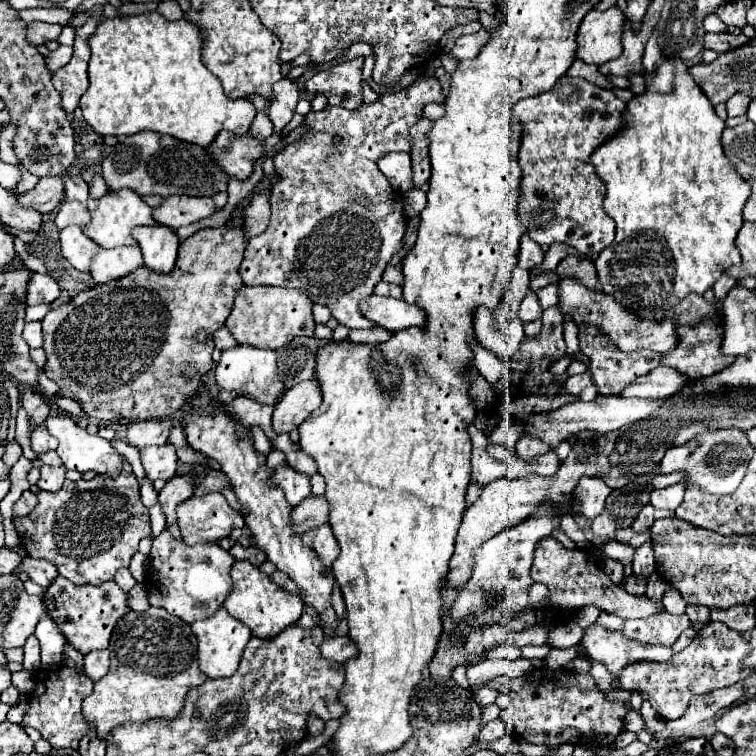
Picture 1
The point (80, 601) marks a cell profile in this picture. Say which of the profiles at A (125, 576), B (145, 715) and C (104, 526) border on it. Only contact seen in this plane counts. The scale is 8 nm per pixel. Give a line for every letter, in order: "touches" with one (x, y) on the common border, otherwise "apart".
A: touches (120, 586)
B: touches (113, 628)
C: touches (83, 583)

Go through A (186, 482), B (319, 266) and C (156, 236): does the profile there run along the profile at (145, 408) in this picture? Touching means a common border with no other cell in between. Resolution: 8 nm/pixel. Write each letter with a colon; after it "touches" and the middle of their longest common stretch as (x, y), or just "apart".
A: apart
B: touches (240, 263)
C: touches (171, 269)

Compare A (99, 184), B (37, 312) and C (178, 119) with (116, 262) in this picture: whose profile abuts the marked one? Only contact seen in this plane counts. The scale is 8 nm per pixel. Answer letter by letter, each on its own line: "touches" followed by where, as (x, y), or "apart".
A: apart
B: apart
C: apart

